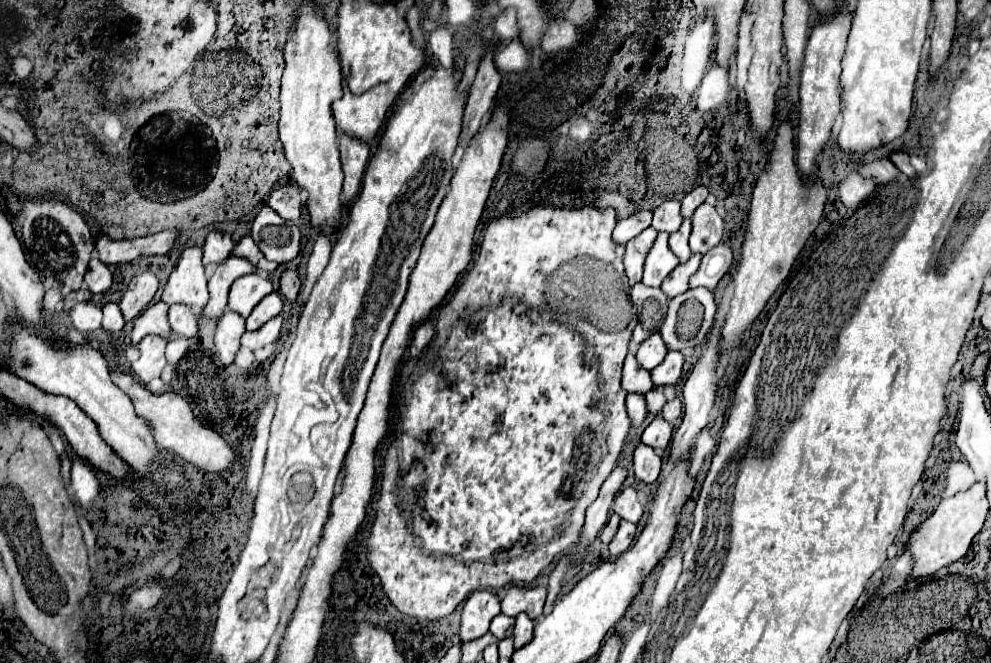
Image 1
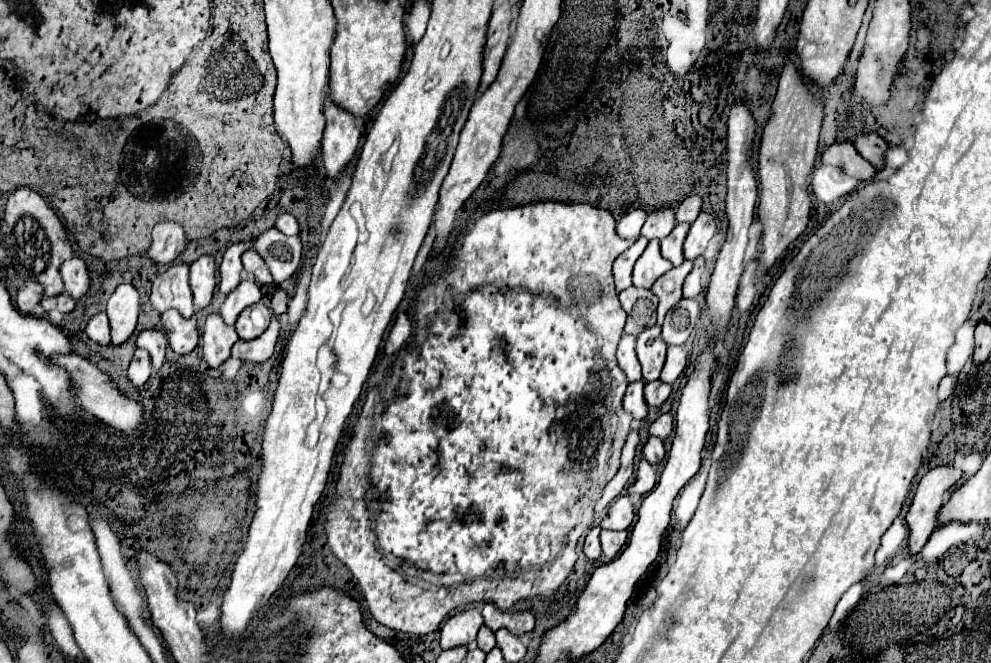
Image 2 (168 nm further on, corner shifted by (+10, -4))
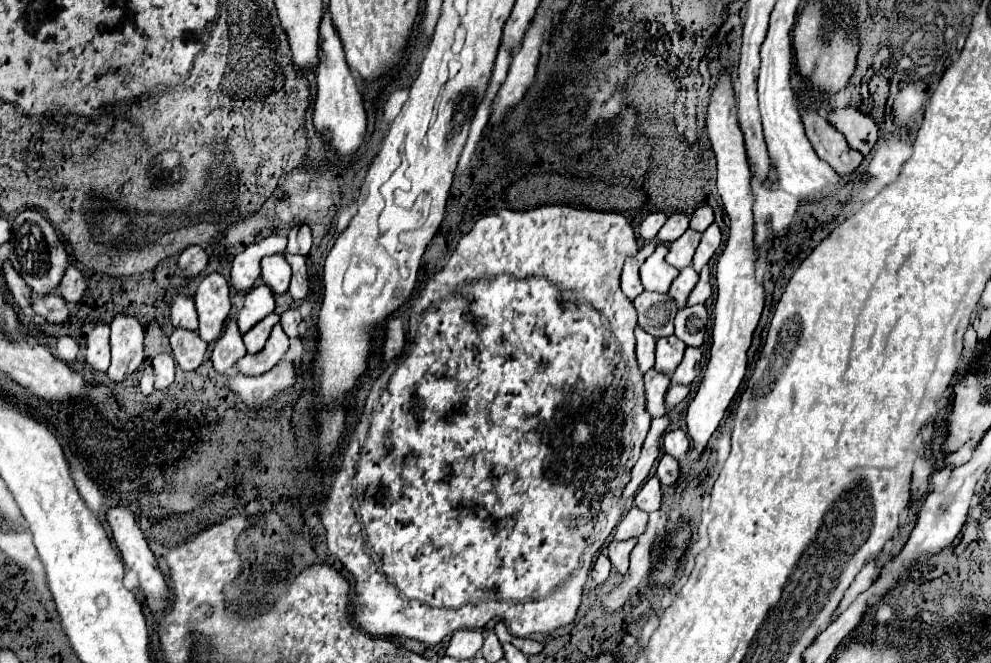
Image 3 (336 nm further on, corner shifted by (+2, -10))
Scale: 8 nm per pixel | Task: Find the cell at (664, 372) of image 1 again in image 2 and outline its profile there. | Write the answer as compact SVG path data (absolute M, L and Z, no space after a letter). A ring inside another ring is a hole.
M668 347L668 357L662 369L660 379L664 383L674 383L678 379L678 375L684 371L686 367L688 353L684 347Z

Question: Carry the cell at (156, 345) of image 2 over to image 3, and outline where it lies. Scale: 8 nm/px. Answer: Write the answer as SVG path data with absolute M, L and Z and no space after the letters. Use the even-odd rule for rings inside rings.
M160 353L152 359L152 367L154 367L154 373L156 373L156 383L154 387L156 389L166 389L172 381L174 381L174 369L176 369L176 363L172 359L172 355L168 353Z

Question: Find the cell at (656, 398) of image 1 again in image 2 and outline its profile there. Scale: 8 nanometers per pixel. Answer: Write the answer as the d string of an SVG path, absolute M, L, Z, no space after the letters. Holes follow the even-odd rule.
M652 381L652 383L646 383L644 387L644 397L646 397L646 403L650 407L660 407L668 395L672 391L672 385L664 383L664 381Z

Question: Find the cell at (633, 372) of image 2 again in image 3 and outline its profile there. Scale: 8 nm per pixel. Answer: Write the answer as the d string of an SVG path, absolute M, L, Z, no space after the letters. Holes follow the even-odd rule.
M638 327L636 329L636 359L638 359L640 373L646 373L648 369L654 367L654 345L656 345L656 339Z

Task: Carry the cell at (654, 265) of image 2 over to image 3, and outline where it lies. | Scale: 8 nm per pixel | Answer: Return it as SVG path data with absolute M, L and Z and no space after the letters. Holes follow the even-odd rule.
M658 245L656 251L640 267L640 279L646 291L668 293L670 283L678 277L678 269L666 263L664 259L666 253L668 253L668 245Z

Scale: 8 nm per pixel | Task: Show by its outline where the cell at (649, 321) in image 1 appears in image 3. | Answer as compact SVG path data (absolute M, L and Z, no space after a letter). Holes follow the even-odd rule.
M644 291L634 299L634 307L638 311L638 327L646 333L656 339L674 333L674 315L678 307L668 295Z

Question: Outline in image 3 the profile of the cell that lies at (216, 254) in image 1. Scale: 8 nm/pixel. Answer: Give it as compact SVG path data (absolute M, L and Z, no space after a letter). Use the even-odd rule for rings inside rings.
M210 273L200 283L196 295L196 311L200 317L200 337L210 343L218 339L222 325L230 313L230 289L228 281L220 273Z

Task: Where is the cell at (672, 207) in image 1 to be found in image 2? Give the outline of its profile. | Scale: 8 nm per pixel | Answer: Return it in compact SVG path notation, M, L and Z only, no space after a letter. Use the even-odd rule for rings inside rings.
M658 209L652 211L642 227L642 235L646 239L664 239L666 235L670 235L670 231L676 225L676 217L674 217L674 209Z

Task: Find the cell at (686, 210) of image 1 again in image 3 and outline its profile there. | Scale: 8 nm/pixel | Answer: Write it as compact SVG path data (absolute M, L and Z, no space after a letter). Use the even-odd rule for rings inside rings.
M702 205L702 207L698 207L694 213L692 213L692 217L690 217L690 227L694 229L694 231L706 231L708 229L708 225L714 221L714 211L712 211L712 207L708 207L708 205Z

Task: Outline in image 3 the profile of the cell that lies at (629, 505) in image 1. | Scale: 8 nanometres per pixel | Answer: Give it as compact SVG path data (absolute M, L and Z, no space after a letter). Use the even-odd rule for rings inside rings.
M632 507L620 521L620 525L616 527L614 531L614 539L616 541L624 541L624 539L630 539L630 537L640 537L644 527L648 523L648 513L638 509L638 507Z

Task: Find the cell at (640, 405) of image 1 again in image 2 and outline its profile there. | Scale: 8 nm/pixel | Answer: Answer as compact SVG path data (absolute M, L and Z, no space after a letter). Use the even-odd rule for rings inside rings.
M644 381L630 383L624 395L624 409L634 417L634 419L644 419L648 413L648 405L644 401Z

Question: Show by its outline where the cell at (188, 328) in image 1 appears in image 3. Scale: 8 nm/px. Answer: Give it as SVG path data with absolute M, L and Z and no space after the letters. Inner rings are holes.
M174 329L170 335L170 345L176 365L182 371L194 371L196 367L200 367L208 347L208 343L202 341L200 335L190 329Z

